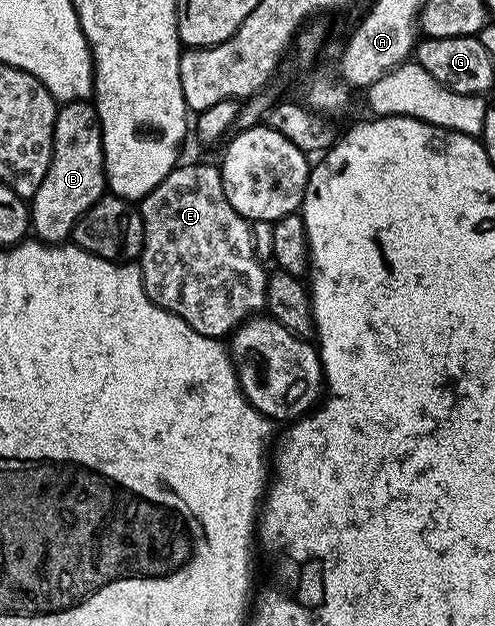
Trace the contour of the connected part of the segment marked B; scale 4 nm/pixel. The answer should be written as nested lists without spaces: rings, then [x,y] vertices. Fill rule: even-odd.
[[[89,100],[66,102],[57,111],[53,133],[53,159],[47,168],[47,176],[43,176],[43,184],[39,184],[39,192],[35,192],[29,206],[32,233],[43,242],[64,243],[72,235],[73,225],[83,216],[83,212],[87,212],[87,208],[95,205],[100,198],[106,197],[106,194],[105,153],[96,105]]]

